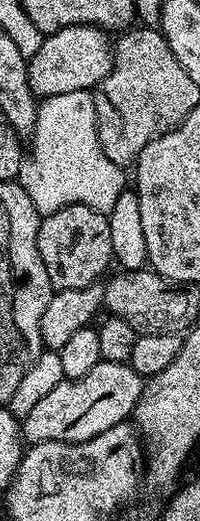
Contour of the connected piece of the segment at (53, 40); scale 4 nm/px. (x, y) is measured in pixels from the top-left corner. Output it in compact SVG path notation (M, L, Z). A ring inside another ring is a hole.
M77 25L54 31L39 43L27 65L27 76L36 96L91 91L111 72L113 39L104 28Z

